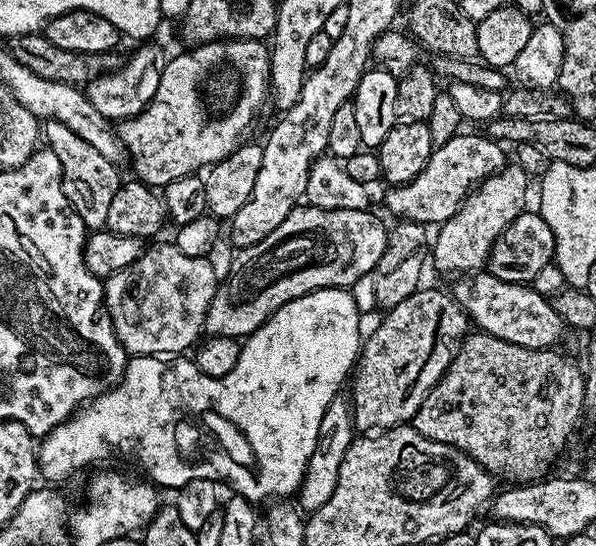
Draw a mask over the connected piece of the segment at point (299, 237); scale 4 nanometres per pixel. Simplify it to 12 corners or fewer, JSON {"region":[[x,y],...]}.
{"region":[[296,206],[236,253],[204,331],[245,340],[277,308],[372,273],[370,209]]}

